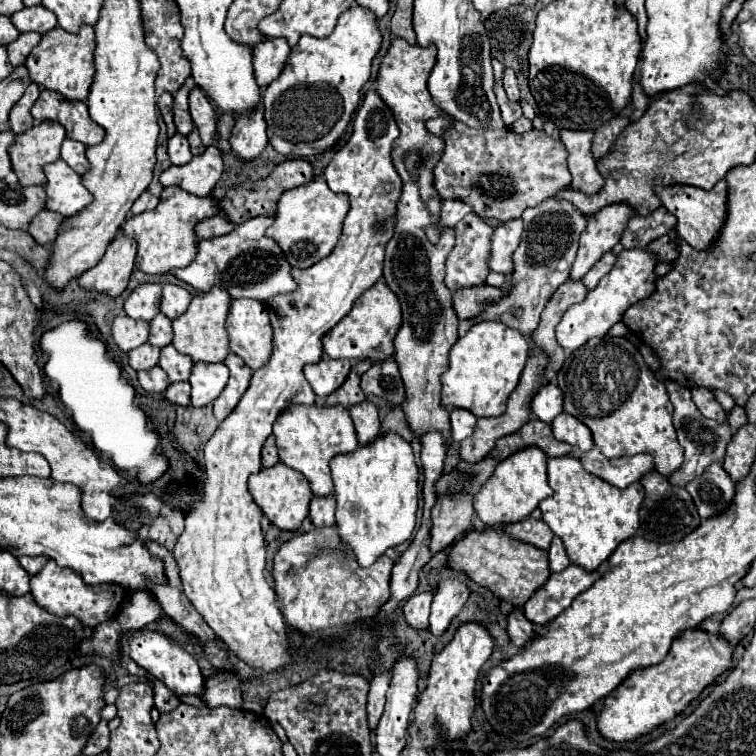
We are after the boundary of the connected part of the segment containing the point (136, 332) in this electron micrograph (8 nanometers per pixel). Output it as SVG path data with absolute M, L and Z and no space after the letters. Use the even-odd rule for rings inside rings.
M119 315L113 321L111 335L113 335L117 347L127 353L127 351L131 351L131 349L147 343L147 329L149 329L149 323L127 319L125 315Z

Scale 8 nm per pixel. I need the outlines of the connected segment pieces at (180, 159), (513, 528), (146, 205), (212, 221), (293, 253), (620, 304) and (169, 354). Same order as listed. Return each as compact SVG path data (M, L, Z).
M175 133L175 135L169 139L169 143L167 143L167 155L169 155L169 159L171 159L173 165L187 165L187 163L193 159L193 155L191 155L191 151L189 151L187 137Z
M527 517L527 519L519 521L519 523L507 525L505 533L509 533L511 537L515 537L519 541L531 543L531 545L535 545L539 549L549 549L549 543L553 539L551 529L543 521L533 519L533 517Z
M145 191L145 193L141 193L141 197L133 203L133 215L139 215L139 213L143 213L143 211L149 211L149 209L153 209L153 207L157 207L157 201L159 201L159 197L155 197L155 195L151 195L149 191Z
M213 215L195 225L195 235L197 235L197 239L211 239L211 237L227 235L227 231L231 231L231 229L233 229L233 225L223 215Z
M313 179L279 197L275 221L265 235L279 245L291 267L307 269L323 257L327 257L331 249L337 245L345 215L347 197L343 197L341 193L333 193L323 179Z
M643 247L643 249L625 249L619 253L617 263L613 269L599 281L597 289L587 293L587 297L567 309L561 321L557 325L557 341L563 345L565 351L575 351L577 347L585 345L591 337L603 337L617 321L621 321L623 313L637 301L649 297L655 291L655 265L657 265L657 255Z
M173 345L161 349L159 367L169 375L169 381L187 381L191 375L193 361L187 355L181 355Z

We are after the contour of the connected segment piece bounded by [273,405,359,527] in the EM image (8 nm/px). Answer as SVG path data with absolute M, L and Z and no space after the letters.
M299 405L299 409L289 409L287 413L279 415L279 421L275 421L273 435L277 441L281 463L303 473L311 485L311 491L315 497L311 499L309 519L313 521L315 527L331 527L335 523L335 497L331 495L333 481L331 481L329 461L335 455L351 453L359 447L355 437L355 427L351 425L351 417L347 409L343 409L341 405L335 405L335 407L323 407L323 405L301 407Z

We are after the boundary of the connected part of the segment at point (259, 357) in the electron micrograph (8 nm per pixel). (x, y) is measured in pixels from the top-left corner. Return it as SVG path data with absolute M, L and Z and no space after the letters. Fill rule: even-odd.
M233 299L225 323L229 349L239 355L249 369L259 369L271 355L271 323L263 303Z

